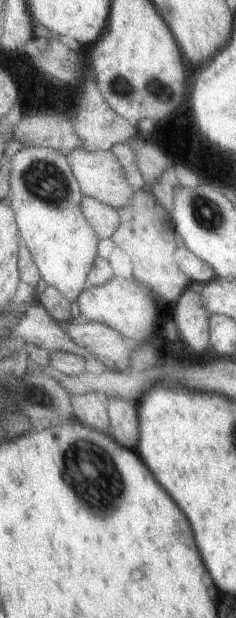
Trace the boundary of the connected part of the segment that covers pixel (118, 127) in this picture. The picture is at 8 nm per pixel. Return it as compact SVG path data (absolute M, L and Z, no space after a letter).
M87 72L85 76L85 84L83 84L83 94L79 100L79 108L75 112L75 132L77 136L83 138L83 146L89 152L109 152L113 150L117 144L127 144L135 138L139 138L139 130L137 124L133 124L131 120L127 120L125 116L121 116L115 108L111 108L111 104L107 102L105 94L99 90L99 82L97 76Z

